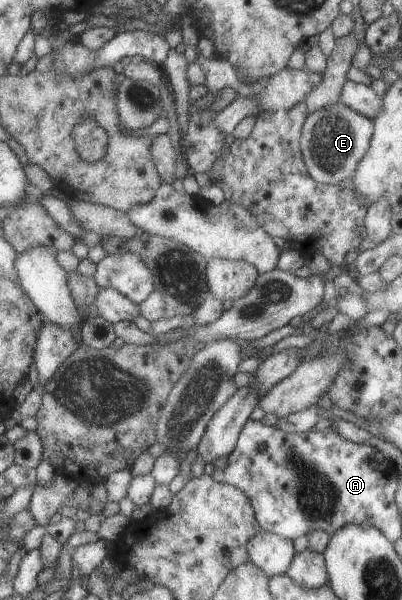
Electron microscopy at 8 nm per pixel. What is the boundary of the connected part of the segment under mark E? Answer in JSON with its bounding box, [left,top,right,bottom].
[299,101,373,185]

